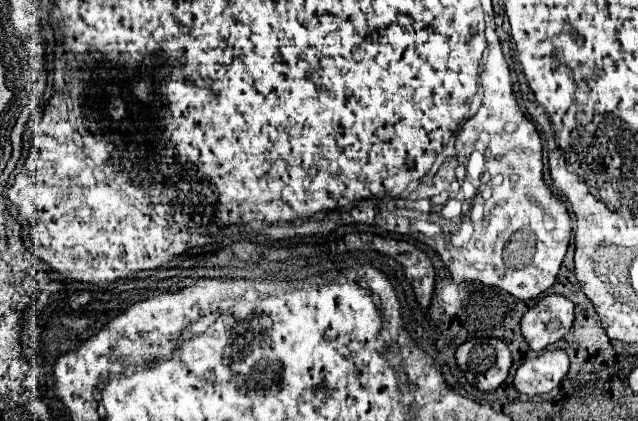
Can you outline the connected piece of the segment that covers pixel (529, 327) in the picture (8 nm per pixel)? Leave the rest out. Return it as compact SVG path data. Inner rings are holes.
M561 294L545 296L535 308L523 314L521 334L531 350L541 352L543 348L557 342L571 330L573 318L575 318L575 304L569 298ZM551 320L559 320L559 328L547 328Z

